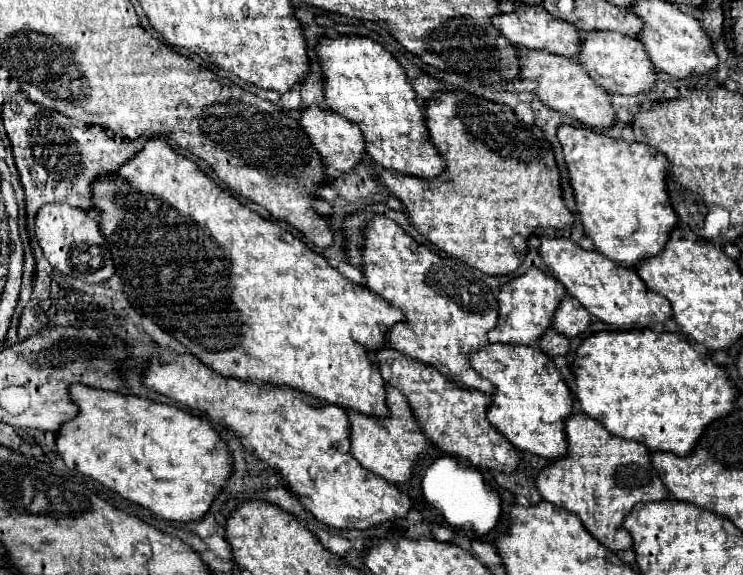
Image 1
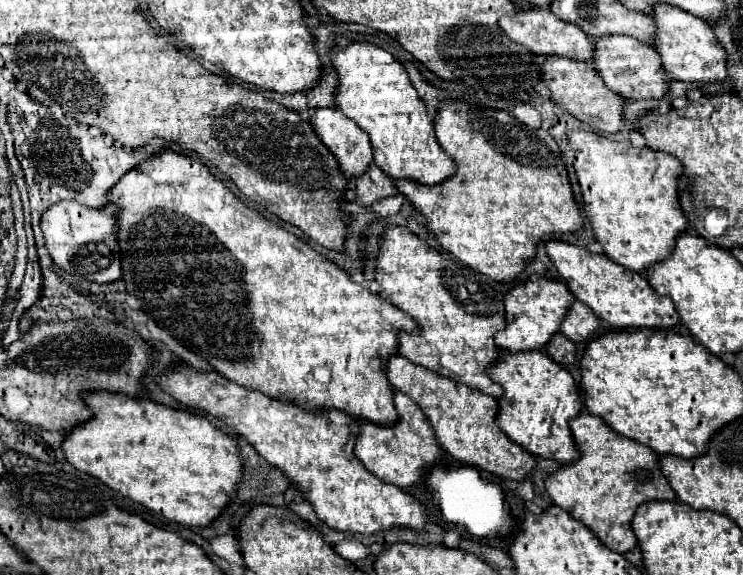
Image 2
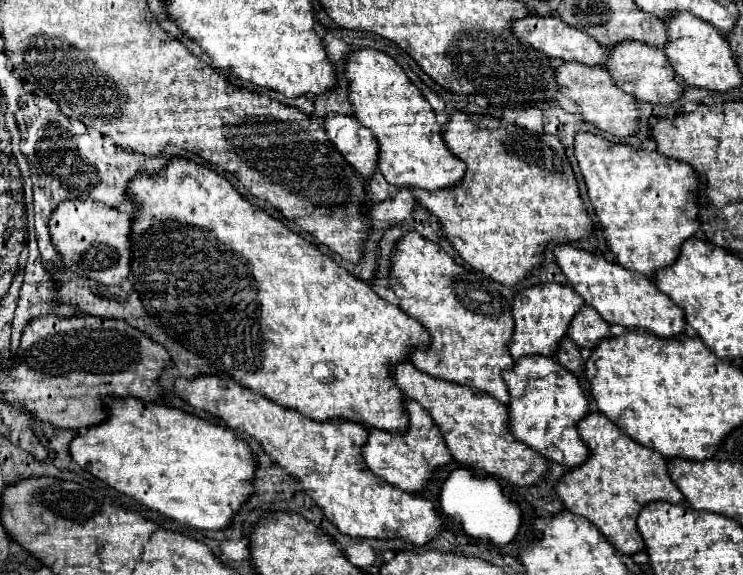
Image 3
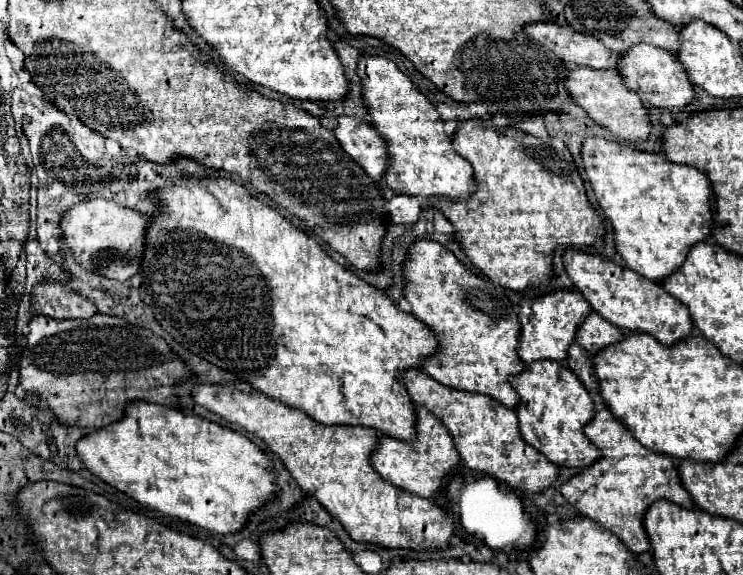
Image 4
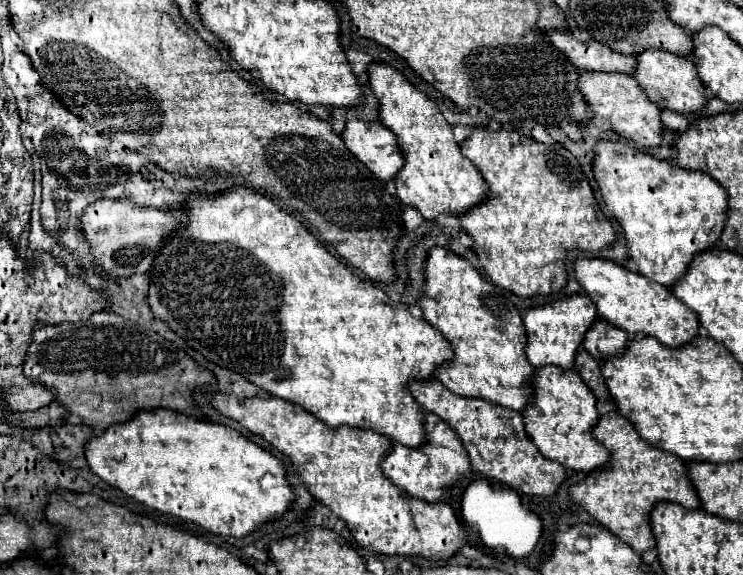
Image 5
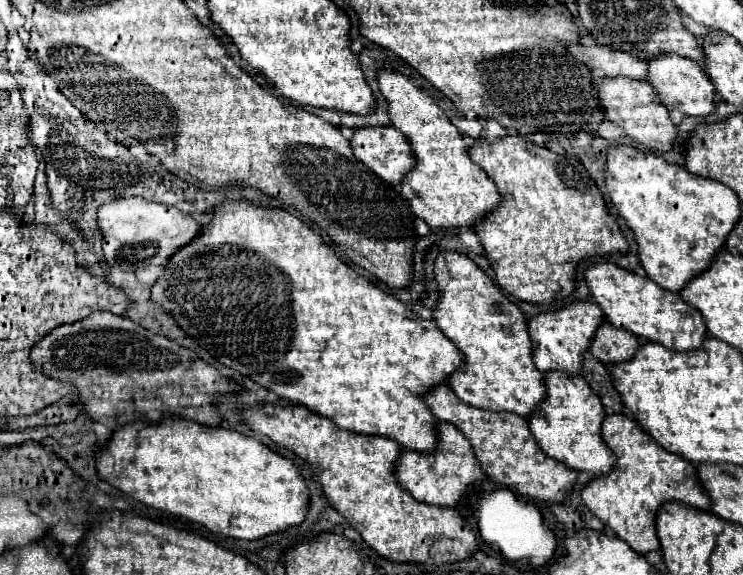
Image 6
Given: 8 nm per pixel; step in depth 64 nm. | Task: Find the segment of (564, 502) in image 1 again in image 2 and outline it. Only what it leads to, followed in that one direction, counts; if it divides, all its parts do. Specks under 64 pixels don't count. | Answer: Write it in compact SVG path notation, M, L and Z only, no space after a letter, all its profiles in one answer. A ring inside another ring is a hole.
M588 412L572 418L570 430L580 458L562 464L546 476L546 492L556 506L584 522L604 546L624 554L636 546L636 536L630 528L636 508L648 500L674 500L676 494L660 472L658 454L648 446L616 434L598 416Z

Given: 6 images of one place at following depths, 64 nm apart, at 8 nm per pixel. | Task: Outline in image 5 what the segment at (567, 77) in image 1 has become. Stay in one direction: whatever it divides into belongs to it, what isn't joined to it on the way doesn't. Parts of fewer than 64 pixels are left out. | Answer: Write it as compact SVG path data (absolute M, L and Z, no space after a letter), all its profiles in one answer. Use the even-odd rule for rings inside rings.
M580 72L578 90L586 98L590 112L606 120L616 134L626 140L632 140L640 146L658 146L660 144L660 108L648 100L648 96L638 88L638 84L626 74L610 74L610 72Z

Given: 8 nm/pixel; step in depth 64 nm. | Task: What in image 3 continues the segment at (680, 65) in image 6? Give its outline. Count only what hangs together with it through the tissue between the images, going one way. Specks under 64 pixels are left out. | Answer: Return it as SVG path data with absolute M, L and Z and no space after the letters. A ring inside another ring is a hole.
M622 40L616 42L614 46L606 46L608 52L608 62L602 66L610 78L614 78L614 84L622 88L626 94L634 96L640 102L652 102L652 104L670 104L676 102L684 90L680 82L676 82L676 76L660 48L646 46L644 42L636 40Z

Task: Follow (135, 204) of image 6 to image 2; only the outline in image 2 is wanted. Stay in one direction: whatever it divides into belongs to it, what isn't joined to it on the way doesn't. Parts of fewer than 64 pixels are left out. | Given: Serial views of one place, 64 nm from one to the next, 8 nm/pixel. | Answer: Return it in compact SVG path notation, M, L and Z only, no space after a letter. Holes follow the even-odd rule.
M72 200L58 202L42 214L40 230L44 234L44 246L60 270L98 284L108 284L122 276L116 244L116 220L112 214L82 206Z

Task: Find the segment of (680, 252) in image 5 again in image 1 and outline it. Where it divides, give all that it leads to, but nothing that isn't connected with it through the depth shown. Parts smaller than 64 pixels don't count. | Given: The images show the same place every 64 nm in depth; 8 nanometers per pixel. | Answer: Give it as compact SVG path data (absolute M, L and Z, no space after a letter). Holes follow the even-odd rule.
M560 124L556 136L562 146L584 236L592 240L594 248L624 266L634 266L640 258L658 254L664 248L666 234L678 222L662 182L668 168L666 158L648 144L612 140L590 128Z

